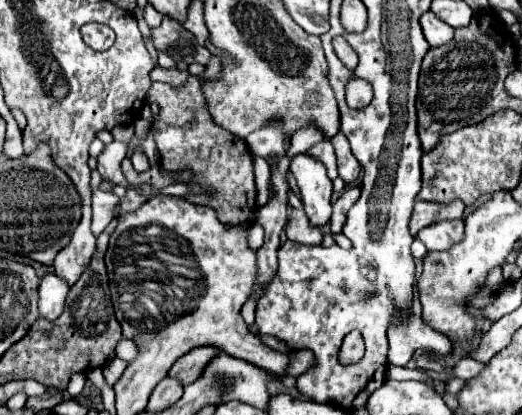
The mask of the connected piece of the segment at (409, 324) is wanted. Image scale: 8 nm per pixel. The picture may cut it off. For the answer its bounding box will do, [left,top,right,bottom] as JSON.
[388,316,452,366]

